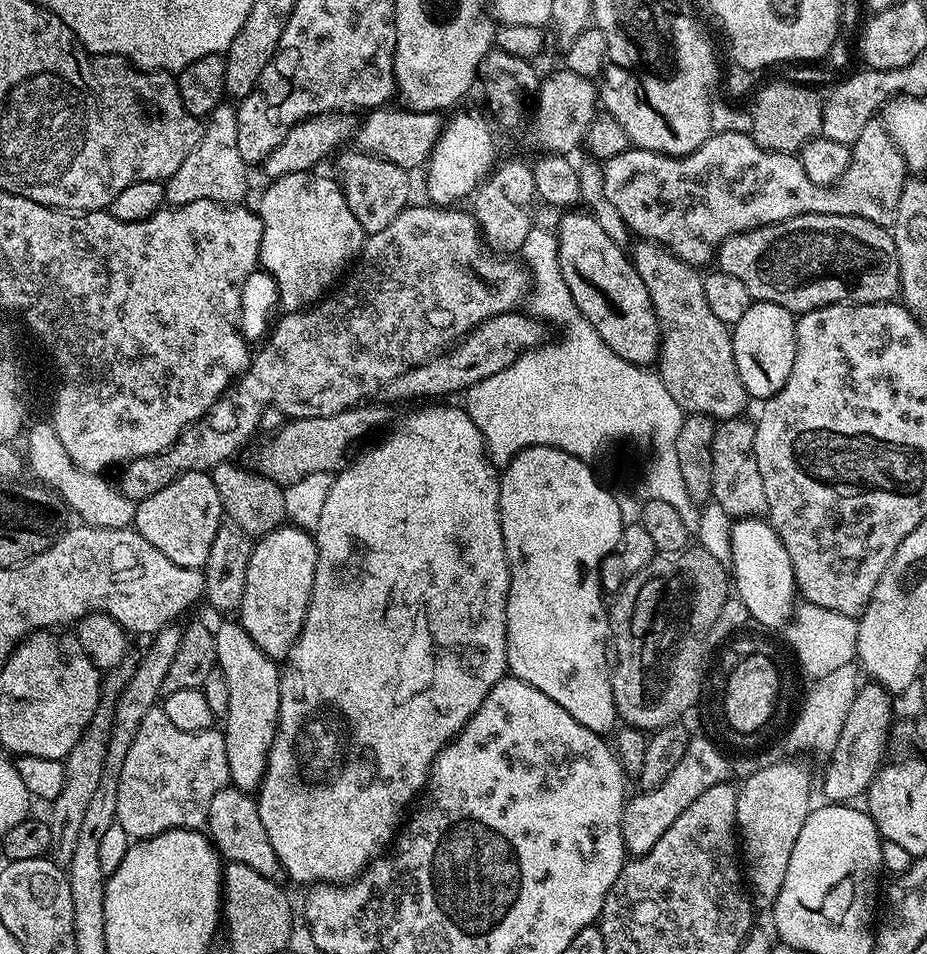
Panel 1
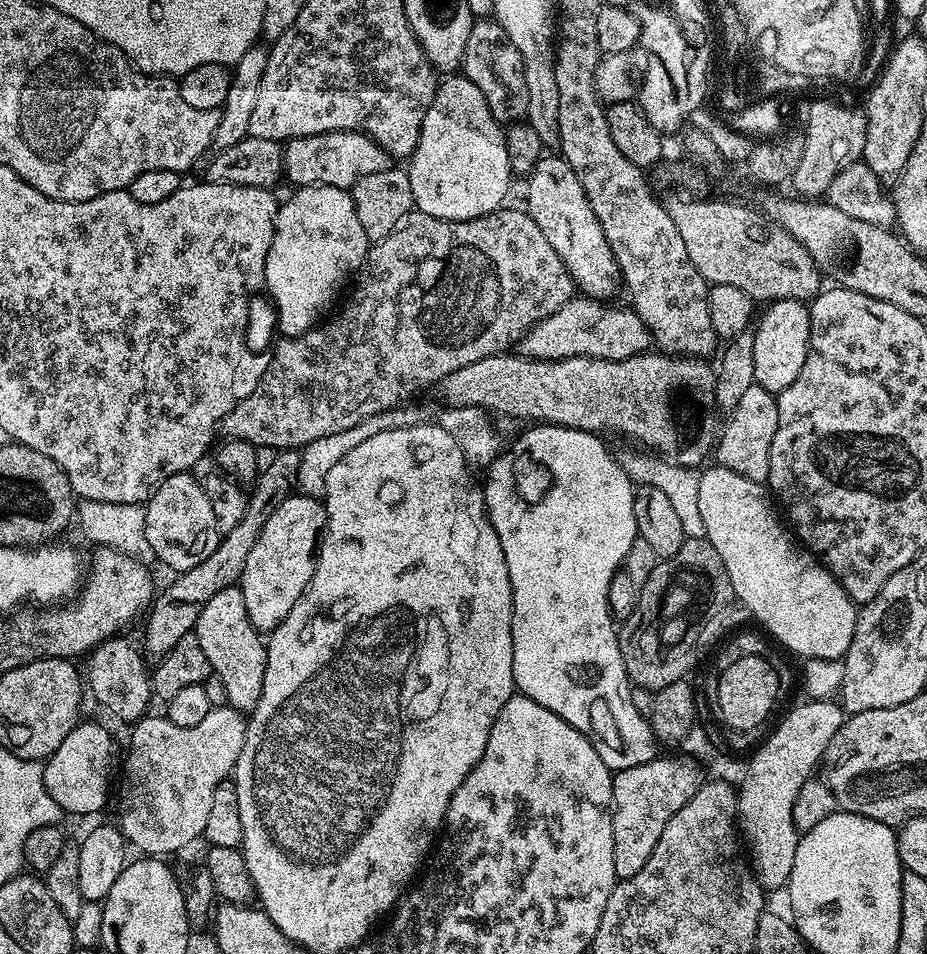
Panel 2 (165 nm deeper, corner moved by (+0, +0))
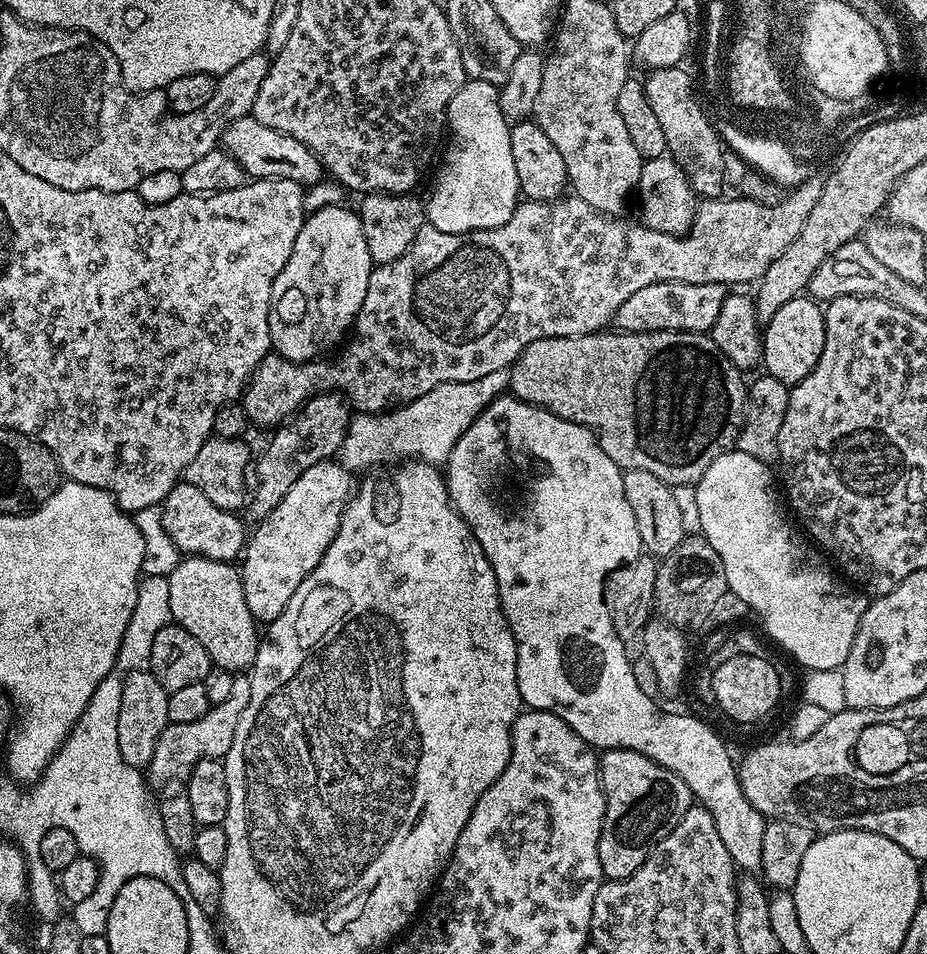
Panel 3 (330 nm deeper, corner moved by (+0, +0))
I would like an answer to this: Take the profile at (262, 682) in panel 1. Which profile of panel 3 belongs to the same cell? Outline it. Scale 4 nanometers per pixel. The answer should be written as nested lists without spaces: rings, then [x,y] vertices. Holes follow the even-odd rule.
[[[185,555],[167,576],[170,614],[175,623],[190,630],[190,634],[194,634],[194,638],[206,646],[206,654],[210,654],[215,667],[233,674],[244,674],[256,661],[261,637],[258,632],[256,636],[258,624],[250,614],[250,606],[246,606],[239,571],[232,567],[231,563],[222,560]]]

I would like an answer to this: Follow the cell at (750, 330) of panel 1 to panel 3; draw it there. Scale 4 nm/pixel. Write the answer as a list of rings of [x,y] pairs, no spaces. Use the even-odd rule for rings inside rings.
[[[801,294],[796,296],[790,302],[770,318],[768,324],[762,328],[762,368],[765,373],[774,378],[778,378],[783,384],[794,385],[818,362],[822,354],[822,346],[826,338],[824,329],[824,308],[817,301]]]

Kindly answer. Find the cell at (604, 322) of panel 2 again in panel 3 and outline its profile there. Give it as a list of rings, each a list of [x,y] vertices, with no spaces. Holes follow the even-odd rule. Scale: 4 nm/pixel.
[[[654,282],[635,292],[618,306],[614,324],[622,332],[702,332],[711,333],[714,318],[722,310],[726,295],[722,284],[690,282]]]

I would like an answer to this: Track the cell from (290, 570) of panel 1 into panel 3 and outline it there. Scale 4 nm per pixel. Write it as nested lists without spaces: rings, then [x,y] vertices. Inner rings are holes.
[[[335,459],[318,462],[290,486],[286,498],[255,525],[253,532],[251,529],[242,553],[244,565],[239,565],[238,571],[253,620],[264,626],[277,620],[290,598],[294,598],[294,590],[298,590],[314,566],[322,562],[322,554],[326,554],[330,542],[334,542],[344,508],[353,495],[352,480],[353,473]]]

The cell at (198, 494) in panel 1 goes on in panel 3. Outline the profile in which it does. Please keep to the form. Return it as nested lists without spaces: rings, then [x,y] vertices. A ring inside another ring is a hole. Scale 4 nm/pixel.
[[[183,482],[172,487],[161,507],[162,526],[180,554],[205,556],[225,562],[235,561],[235,556],[237,559],[246,547],[246,528],[244,532],[240,518],[235,512],[214,506],[214,502],[210,502],[210,498],[206,498],[198,486]]]

